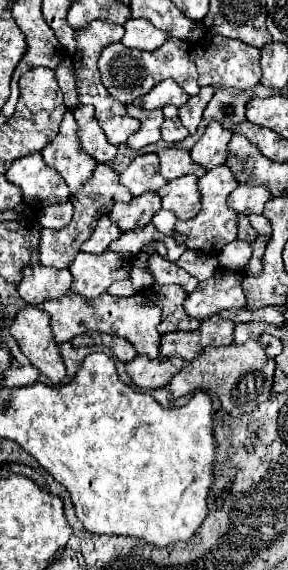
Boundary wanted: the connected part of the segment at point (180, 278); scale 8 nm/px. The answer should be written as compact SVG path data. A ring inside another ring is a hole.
M159 254L149 258L149 268L157 284L179 284L181 288L185 288L185 292L193 292L199 284L197 278L181 270L177 264L161 258Z

